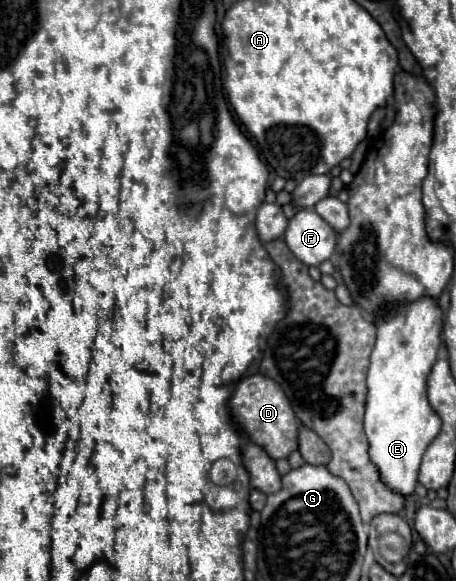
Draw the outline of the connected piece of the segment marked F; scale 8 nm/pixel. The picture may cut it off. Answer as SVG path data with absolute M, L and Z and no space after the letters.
M301 209L285 231L285 243L291 253L305 265L321 265L331 259L337 245L337 233L309 209Z

